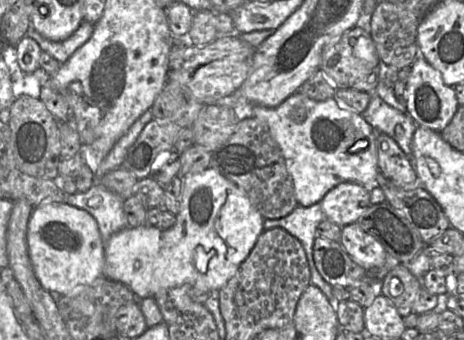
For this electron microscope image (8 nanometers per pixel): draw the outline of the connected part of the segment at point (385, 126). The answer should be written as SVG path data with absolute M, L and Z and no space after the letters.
M373 93L361 115L377 132L392 137L408 157L412 156L412 141L418 125L408 113L391 107Z

